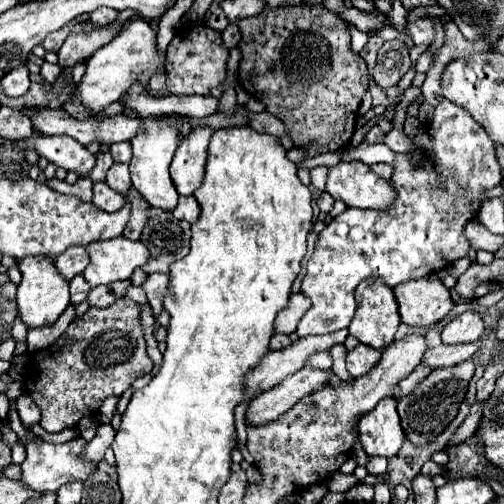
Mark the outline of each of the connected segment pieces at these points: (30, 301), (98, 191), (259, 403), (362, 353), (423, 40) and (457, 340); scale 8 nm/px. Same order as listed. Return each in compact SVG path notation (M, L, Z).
M26 256L18 262L18 268L22 272L22 282L18 286L18 312L22 320L28 324L28 328L54 324L54 320L70 304L70 282L56 270L52 256Z
M98 182L94 184L94 200L92 204L104 212L116 212L124 206L124 196L118 194L116 190L112 190L106 182Z
M302 368L288 380L280 382L276 388L258 394L246 412L248 424L266 424L276 420L280 414L288 412L298 400L308 394L314 394L330 384L332 370L316 370L316 368Z
M358 344L354 350L348 352L348 356L346 356L346 366L348 366L350 374L352 374L354 378L358 378L358 376L364 376L366 372L370 372L370 370L378 364L380 356L382 356L382 350L376 350L376 348Z
M422 18L416 22L408 22L406 24L414 44L426 44L430 46L436 40L436 30L434 30L434 22L430 18Z
M464 312L456 316L448 326L442 330L444 344L462 344L462 342L476 342L484 332L484 320L476 312Z

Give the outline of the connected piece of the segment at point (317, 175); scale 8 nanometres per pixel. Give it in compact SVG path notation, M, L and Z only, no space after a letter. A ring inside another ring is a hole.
M316 166L316 168L312 168L312 170L310 170L312 186L314 186L318 192L324 192L326 176L328 176L328 168L326 168L326 166Z

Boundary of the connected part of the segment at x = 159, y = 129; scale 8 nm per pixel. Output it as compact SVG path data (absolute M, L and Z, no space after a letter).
M148 116L142 122L144 122L144 130L138 132L130 140L132 150L134 150L134 156L130 160L132 186L148 200L150 206L172 210L178 204L178 192L176 192L176 188L172 184L172 178L168 174L168 166L172 162L174 150L178 148L178 142L180 142L180 132L178 132L176 120L166 122L164 116Z

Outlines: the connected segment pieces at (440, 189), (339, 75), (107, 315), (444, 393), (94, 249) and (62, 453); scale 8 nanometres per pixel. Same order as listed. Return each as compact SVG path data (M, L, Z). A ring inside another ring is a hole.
M442 100L436 106L432 124L426 126L426 132L430 134L434 142L434 150L422 152L422 164L414 166L410 162L408 154L396 154L390 152L386 144L358 144L356 148L346 148L342 154L342 162L350 160L368 160L368 164L376 162L388 162L394 166L392 184L398 192L396 202L392 208L386 210L354 210L346 208L340 216L336 216L320 234L314 248L312 258L308 260L308 274L302 282L302 292L312 300L312 308L304 314L304 318L298 324L296 334L300 338L312 336L312 334L328 334L340 328L348 328L354 312L356 312L356 300L354 290L356 286L366 278L384 278L384 282L394 288L408 280L418 280L428 274L434 274L448 264L452 264L458 258L464 258L468 254L468 240L464 236L464 226L476 216L480 210L480 204L486 200L484 190L496 188L502 182L500 166L494 158L494 142L488 138L484 128L460 106L452 104L450 100Z
M322 4L318 6L280 6L280 8L264 8L258 16L252 16L252 18L244 18L238 22L238 28L242 32L242 40L238 44L240 52L242 52L242 60L240 60L240 66L238 66L238 82L240 86L252 96L252 98L258 98L264 106L266 106L266 112L274 114L278 120L282 120L286 124L286 134L290 136L290 140L294 142L296 148L302 148L304 154L308 158L312 156L318 156L318 154L324 154L324 152L336 152L336 150L342 150L348 146L352 134L354 134L354 126L356 126L356 118L358 118L358 106L362 102L362 96L366 94L368 90L368 84L370 84L370 74L368 74L368 68L366 68L366 62L358 56L358 54L352 54L352 48L350 48L350 30L348 30L348 24L338 18L334 12L326 10Z
M126 298L116 300L116 304L108 308L90 308L86 314L76 318L52 346L32 354L24 366L24 388L42 410L40 426L46 432L62 432L64 428L74 428L80 418L94 416L108 396L120 396L126 388L132 386L136 378L152 372L154 364L146 354L138 314L140 310L136 304Z
M466 360L464 364L452 366L452 368L436 368L410 396L398 402L398 414L402 420L402 428L406 438L414 446L428 446L430 442L440 436L440 432L456 418L458 408L466 396L468 382L474 374L474 362Z
M124 236L92 242L86 248L90 252L90 264L84 270L84 278L90 286L128 280L150 258L148 248L140 240L132 242Z
M36 436L34 442L26 444L26 460L22 464L22 482L28 484L28 488L32 490L38 490L38 492L56 492L62 484L68 484L68 482L74 482L74 480L80 480L80 482L86 482L98 468L96 462L88 462L88 460L82 460L82 454L86 450L86 440L80 436L80 438L74 438L66 444L48 444L44 442L40 436Z

